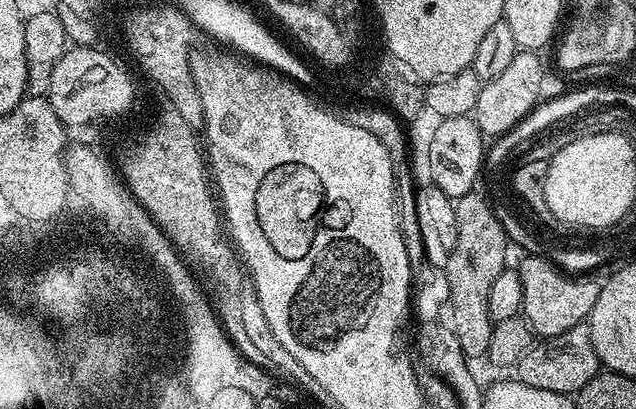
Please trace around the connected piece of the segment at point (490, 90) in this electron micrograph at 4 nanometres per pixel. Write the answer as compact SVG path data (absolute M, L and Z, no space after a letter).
M518 49L504 73L481 84L472 118L483 136L497 137L508 133L543 102L546 95L546 67L542 64L542 57L539 52Z

